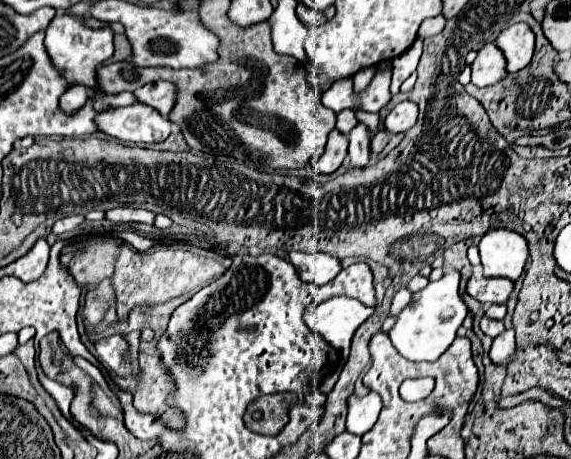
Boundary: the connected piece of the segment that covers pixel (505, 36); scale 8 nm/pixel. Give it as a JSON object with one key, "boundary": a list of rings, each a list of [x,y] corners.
{"boundary":[[[517,22],[499,34],[495,44],[507,58],[507,72],[513,74],[531,62],[535,50],[535,34],[527,22]]]}

